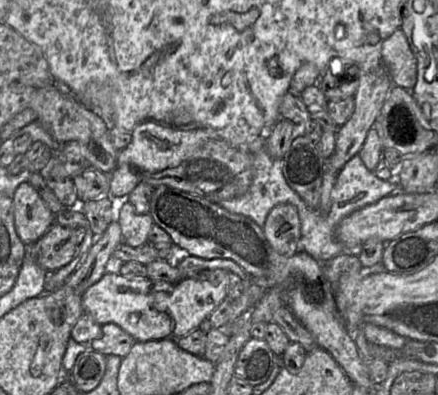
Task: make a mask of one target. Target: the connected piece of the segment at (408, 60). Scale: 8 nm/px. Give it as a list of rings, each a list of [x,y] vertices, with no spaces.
[[[396,29],[384,40],[381,59],[394,85],[413,89],[417,81],[417,59],[402,29]]]

